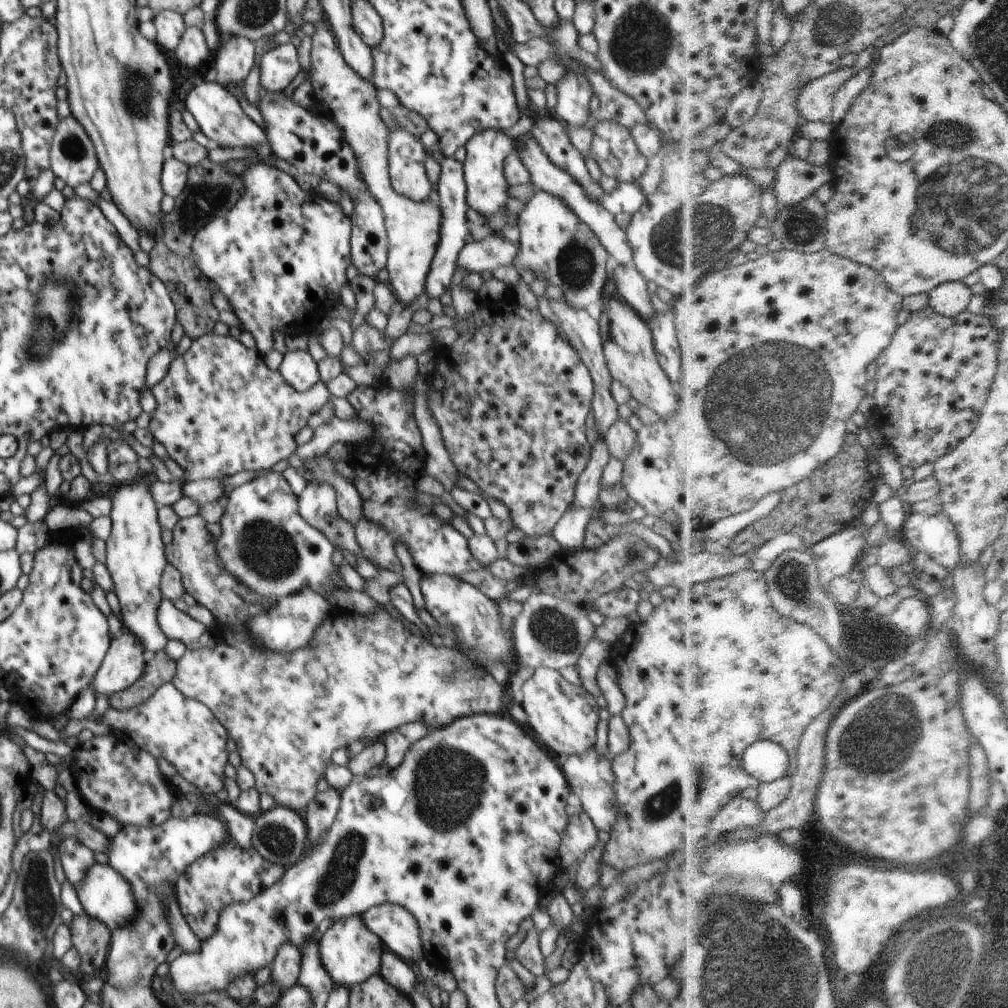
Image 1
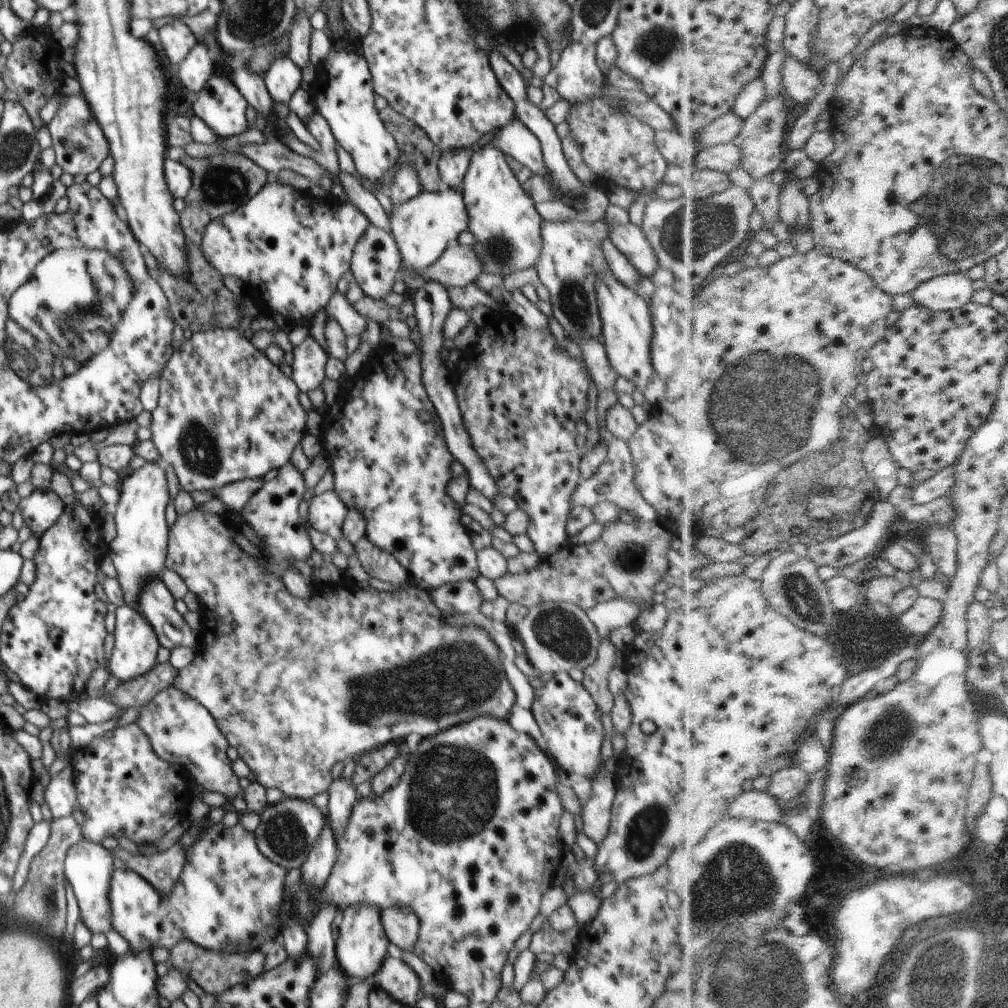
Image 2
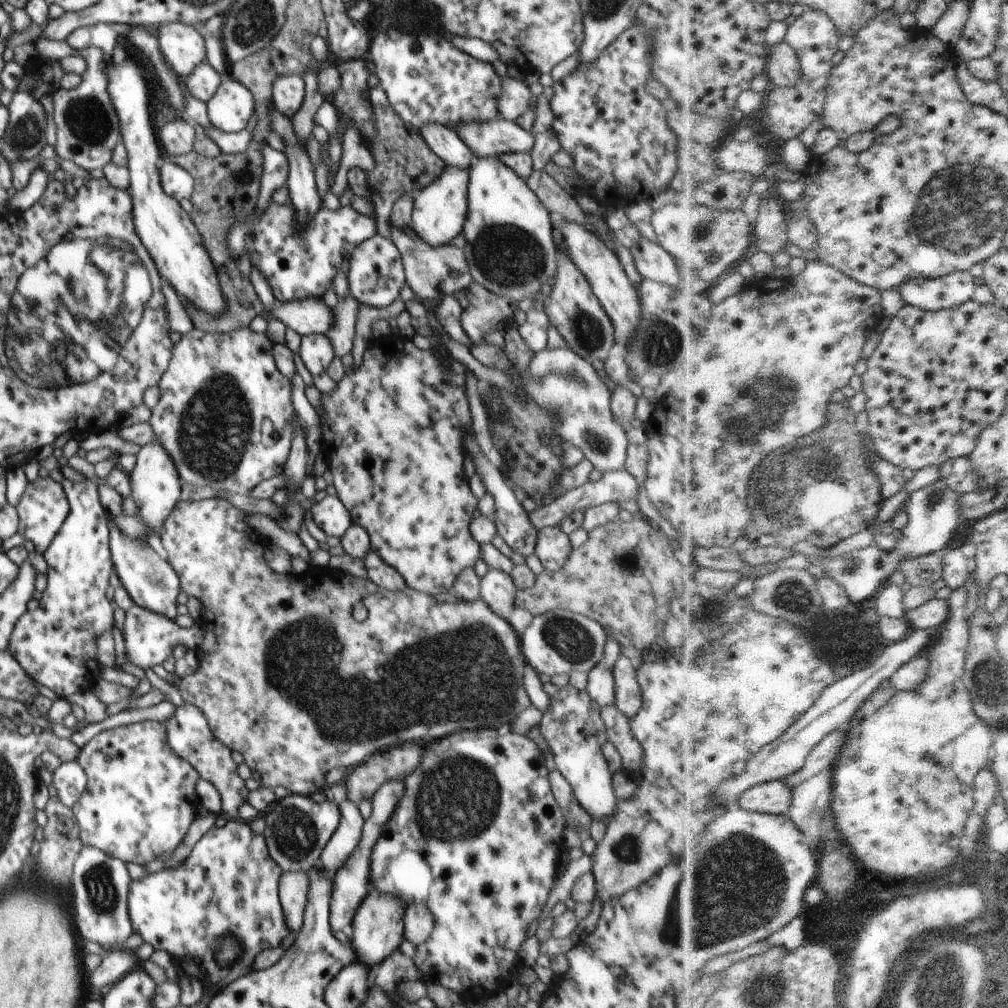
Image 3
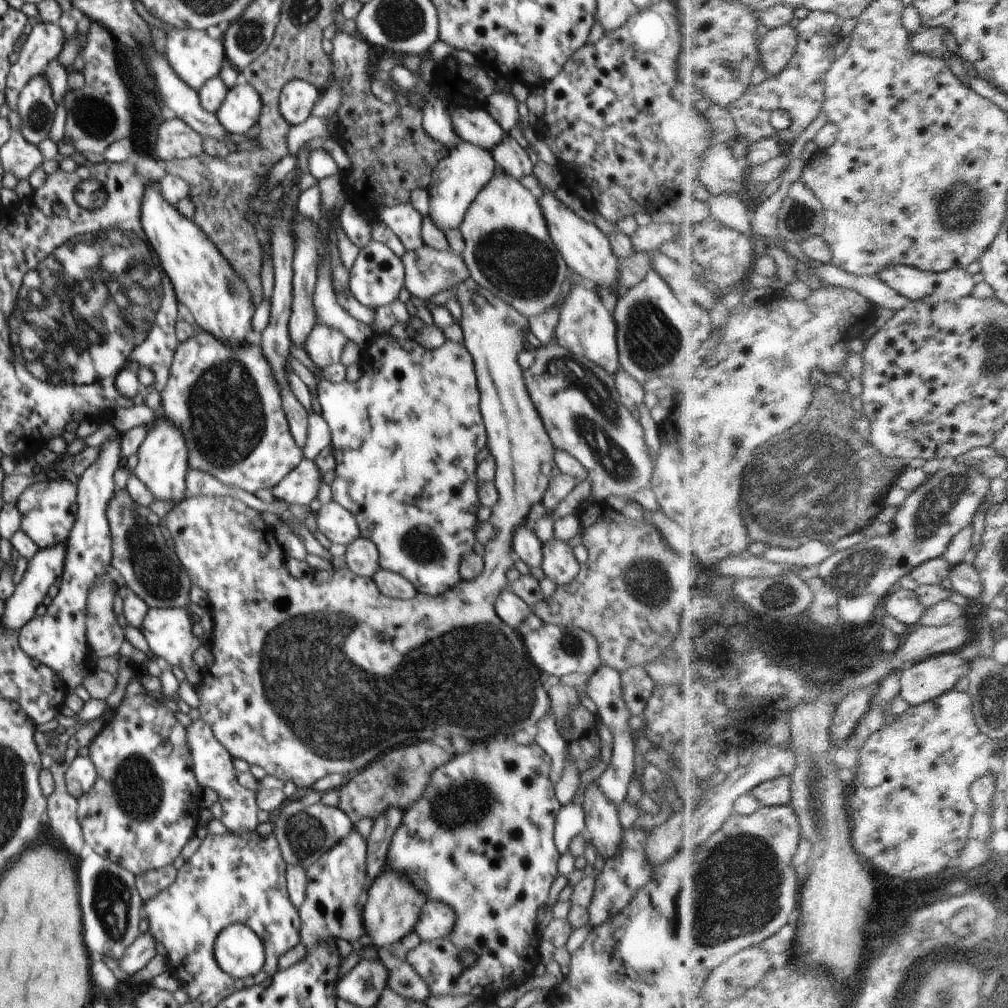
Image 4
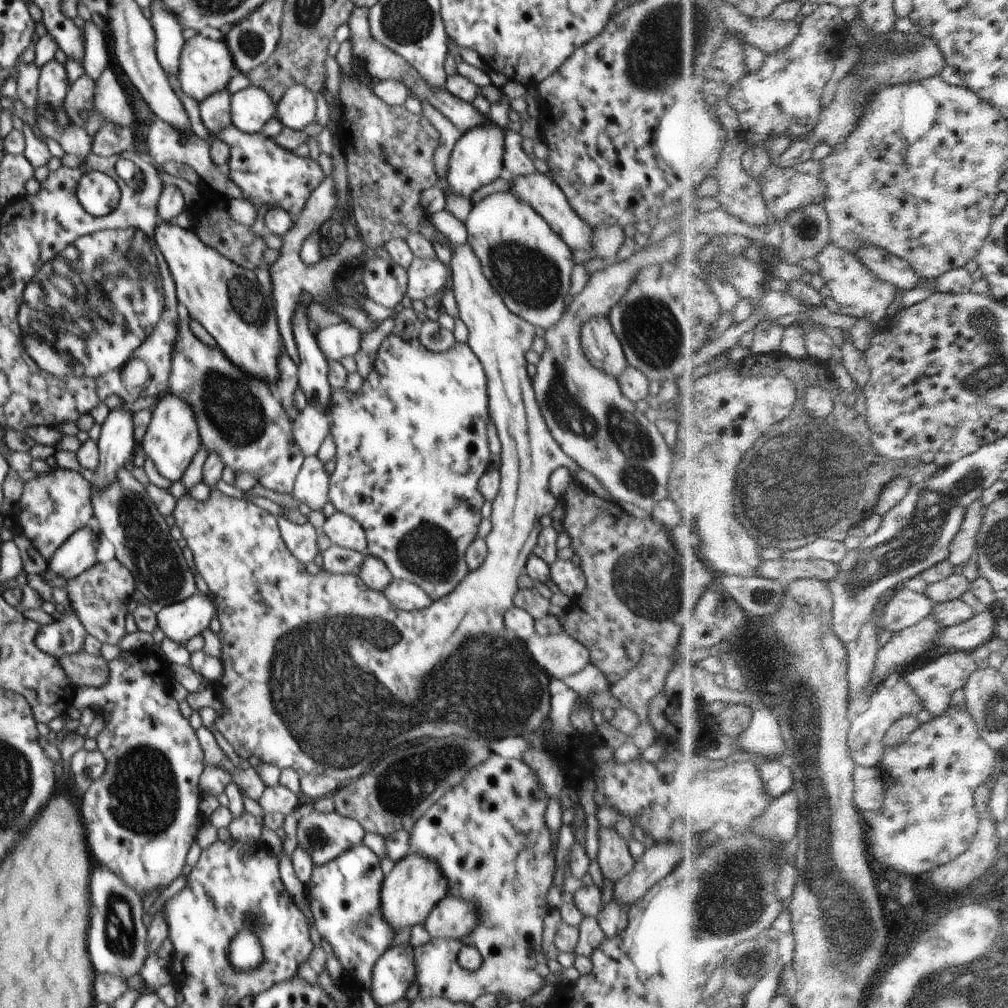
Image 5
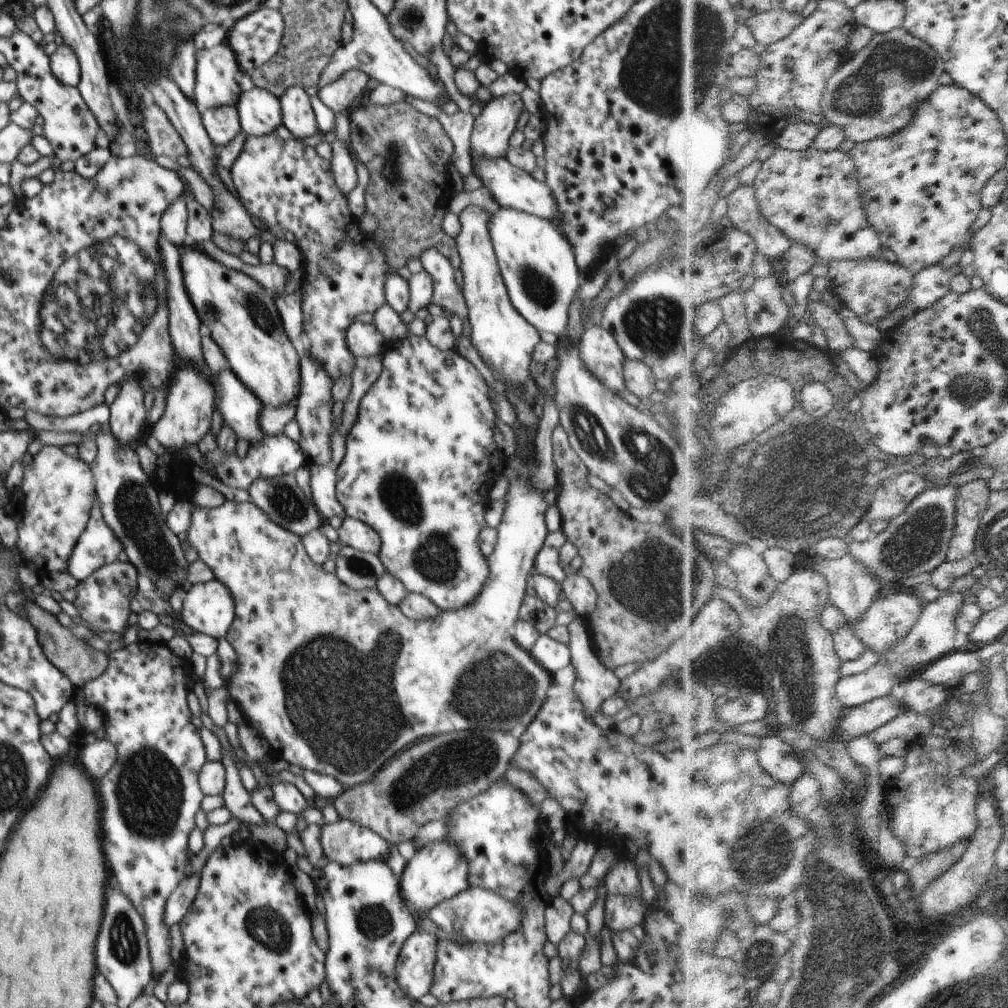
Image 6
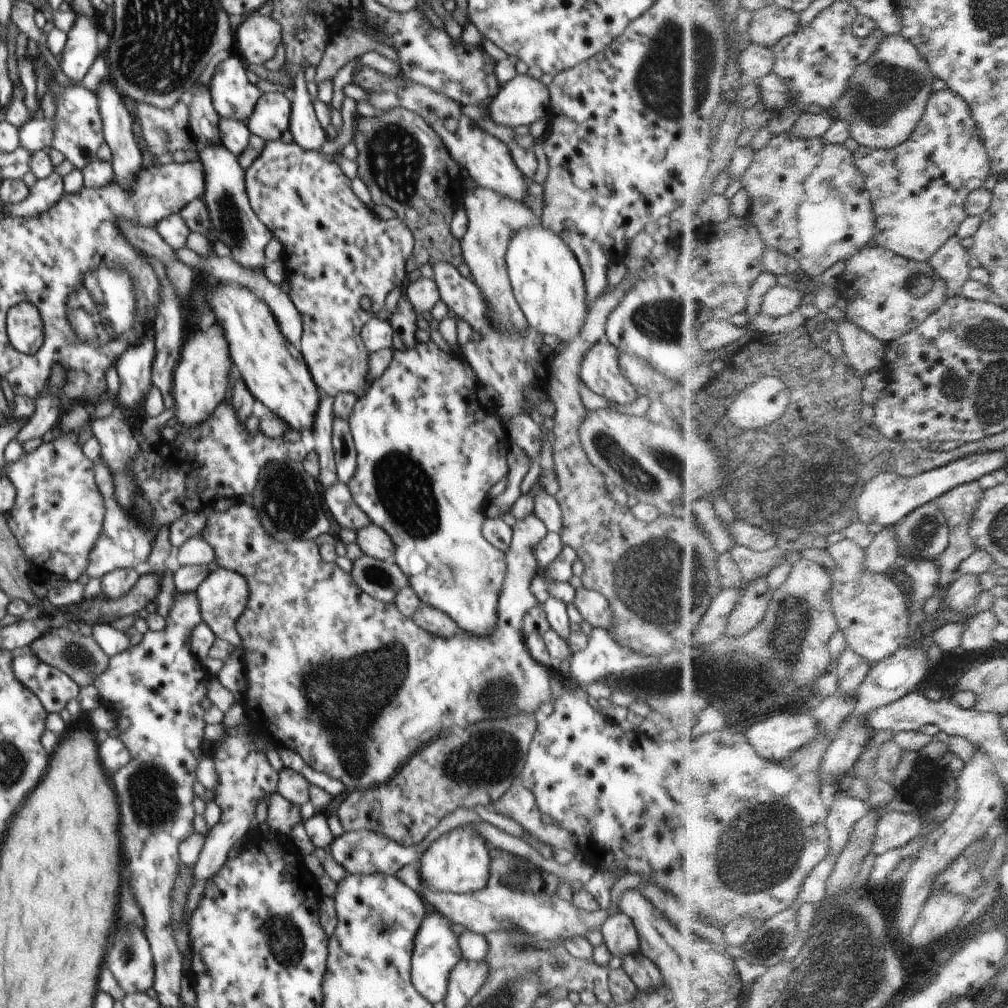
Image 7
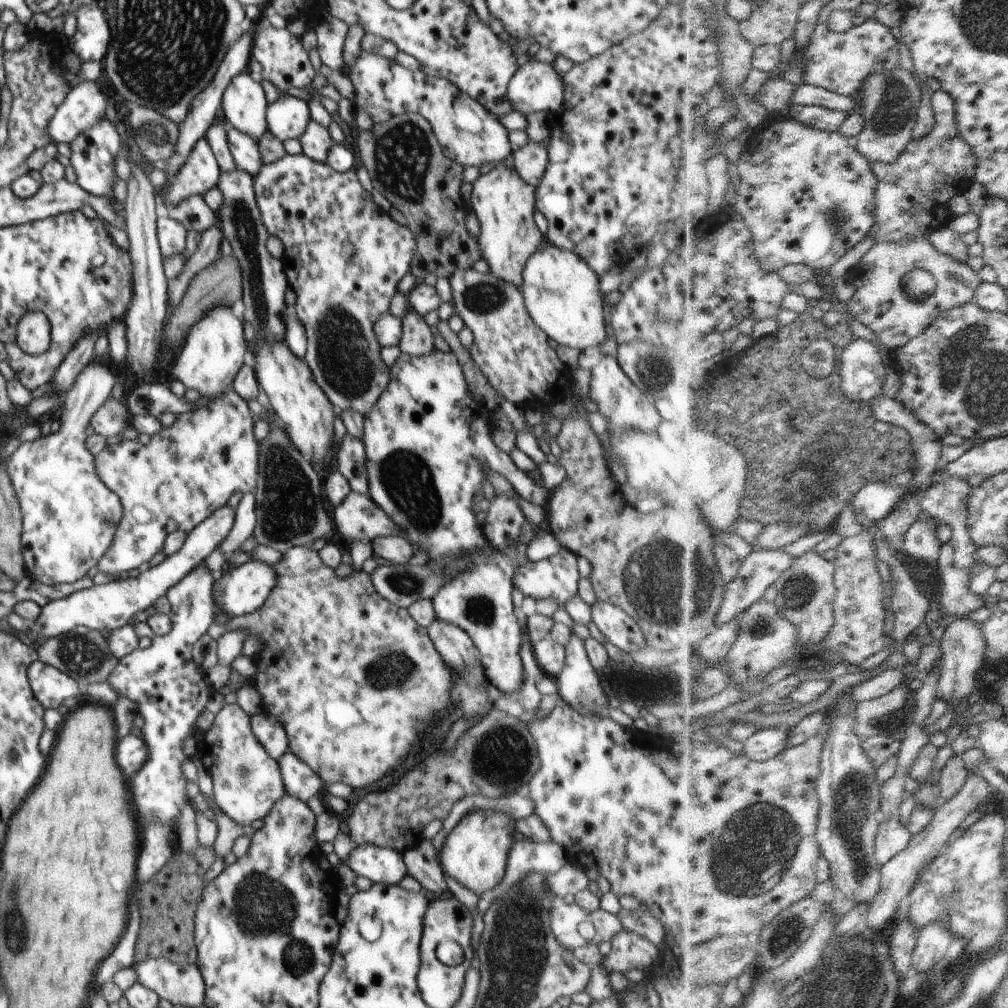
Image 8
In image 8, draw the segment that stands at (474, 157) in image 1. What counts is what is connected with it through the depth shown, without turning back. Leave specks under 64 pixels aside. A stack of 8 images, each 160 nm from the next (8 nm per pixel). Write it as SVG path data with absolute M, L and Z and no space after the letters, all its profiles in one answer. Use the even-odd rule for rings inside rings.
M545 241L541 248L526 258L520 290L532 321L558 345L578 348L583 352L605 341L600 279L575 253Z

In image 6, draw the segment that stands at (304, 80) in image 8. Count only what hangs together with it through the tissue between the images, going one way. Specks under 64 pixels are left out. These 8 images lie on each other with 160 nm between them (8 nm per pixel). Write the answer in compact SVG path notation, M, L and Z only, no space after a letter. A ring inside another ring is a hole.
M262 5L227 29L225 43L235 52L242 72L250 75L279 51L284 27L280 12Z

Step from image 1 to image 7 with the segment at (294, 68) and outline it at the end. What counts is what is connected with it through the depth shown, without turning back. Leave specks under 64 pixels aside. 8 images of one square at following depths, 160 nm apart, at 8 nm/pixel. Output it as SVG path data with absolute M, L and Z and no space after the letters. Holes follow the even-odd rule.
M300 66L302 72L294 77L294 91L289 96L291 100L291 115L289 131L292 133L293 142L307 151L320 151L322 144L330 140L327 133L316 119L313 102L310 101L310 94L306 89L306 78L304 78L304 68Z

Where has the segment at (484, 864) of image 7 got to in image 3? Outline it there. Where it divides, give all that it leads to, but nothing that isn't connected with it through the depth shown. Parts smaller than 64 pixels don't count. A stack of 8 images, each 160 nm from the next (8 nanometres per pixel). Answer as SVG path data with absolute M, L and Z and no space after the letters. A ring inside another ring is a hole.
M370 889L366 898L359 904L355 912L352 926L353 935L350 942L355 948L356 961L364 963L371 970L376 969L381 962L399 948L404 936L403 918L408 902L398 897L379 893Z

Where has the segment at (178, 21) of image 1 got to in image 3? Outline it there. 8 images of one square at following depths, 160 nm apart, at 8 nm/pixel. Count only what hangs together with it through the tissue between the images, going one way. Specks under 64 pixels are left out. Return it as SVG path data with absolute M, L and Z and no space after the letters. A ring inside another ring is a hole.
M166 23L157 28L163 57L183 80L192 74L195 66L206 61L204 37L192 25Z

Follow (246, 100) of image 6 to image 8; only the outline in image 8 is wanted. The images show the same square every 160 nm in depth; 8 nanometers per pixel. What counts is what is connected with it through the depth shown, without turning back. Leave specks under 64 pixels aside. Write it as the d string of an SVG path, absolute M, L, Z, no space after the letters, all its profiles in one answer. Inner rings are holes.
M280 95L266 108L266 128L282 143L284 140L300 138L310 118L308 103L290 95Z

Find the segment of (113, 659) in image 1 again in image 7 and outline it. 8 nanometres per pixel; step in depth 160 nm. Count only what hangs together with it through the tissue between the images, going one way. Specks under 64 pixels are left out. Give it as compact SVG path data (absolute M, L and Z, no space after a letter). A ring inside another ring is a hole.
M220 567L210 572L195 591L203 622L212 629L215 638L227 640L234 648L242 648L242 639L237 633L236 621L248 604L249 584L246 577L239 572Z

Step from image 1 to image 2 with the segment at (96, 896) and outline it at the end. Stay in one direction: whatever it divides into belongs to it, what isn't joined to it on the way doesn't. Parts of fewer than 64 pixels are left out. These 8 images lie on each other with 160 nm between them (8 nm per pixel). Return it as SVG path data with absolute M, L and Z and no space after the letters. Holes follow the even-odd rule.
M240 820L230 827L222 822L215 824L207 821L189 850L183 872L169 895L162 896L133 870L116 869L113 872L109 894L113 928L128 941L134 952L154 949L169 951L176 943L189 940L216 952L243 953L266 949L280 938L284 925L281 906L288 871L260 852L252 831L246 830Z

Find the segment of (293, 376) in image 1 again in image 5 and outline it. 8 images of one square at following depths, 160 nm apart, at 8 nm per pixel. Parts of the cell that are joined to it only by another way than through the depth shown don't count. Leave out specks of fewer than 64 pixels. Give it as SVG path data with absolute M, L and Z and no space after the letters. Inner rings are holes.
M346 321L321 328L315 338L328 361L341 361L344 357L353 357L360 350L362 334L355 323Z

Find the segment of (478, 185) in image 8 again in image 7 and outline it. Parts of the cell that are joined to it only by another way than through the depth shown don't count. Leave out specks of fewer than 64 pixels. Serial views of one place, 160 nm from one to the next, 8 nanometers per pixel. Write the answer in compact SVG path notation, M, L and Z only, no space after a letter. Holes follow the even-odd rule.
M474 184L470 190L466 190L461 198L468 217L467 231L460 239L461 249L466 264L470 267L471 278L477 284L479 291L482 291L483 299L487 302L487 316L492 324L499 331L525 331L529 328L526 316L522 312L518 301L513 293L513 288L508 276L507 264L505 261L507 246L511 237L524 227L534 227L541 224L541 219L536 217L531 209L524 203L513 198L498 194L492 189L487 189Z

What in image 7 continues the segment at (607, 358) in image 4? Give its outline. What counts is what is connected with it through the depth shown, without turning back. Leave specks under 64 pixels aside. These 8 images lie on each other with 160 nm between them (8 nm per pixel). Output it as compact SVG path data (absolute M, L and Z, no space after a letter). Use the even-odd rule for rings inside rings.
M596 343L582 359L580 378L592 392L626 410L641 392L622 374L617 354L615 346Z

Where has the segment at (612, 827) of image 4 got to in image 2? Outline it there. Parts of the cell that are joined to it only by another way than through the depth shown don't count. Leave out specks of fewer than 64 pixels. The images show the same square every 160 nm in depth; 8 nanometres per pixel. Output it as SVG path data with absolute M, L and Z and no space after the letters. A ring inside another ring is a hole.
M556 673L552 680L548 680L542 687L535 690L533 715L544 740L546 740L545 752L554 762L554 765L564 774L574 772L574 774L580 774L580 776L591 781L594 780L597 770L601 766L600 748L602 748L602 740L604 740L604 727L602 727L602 720L600 719L600 709L584 685L574 681L568 673Z

